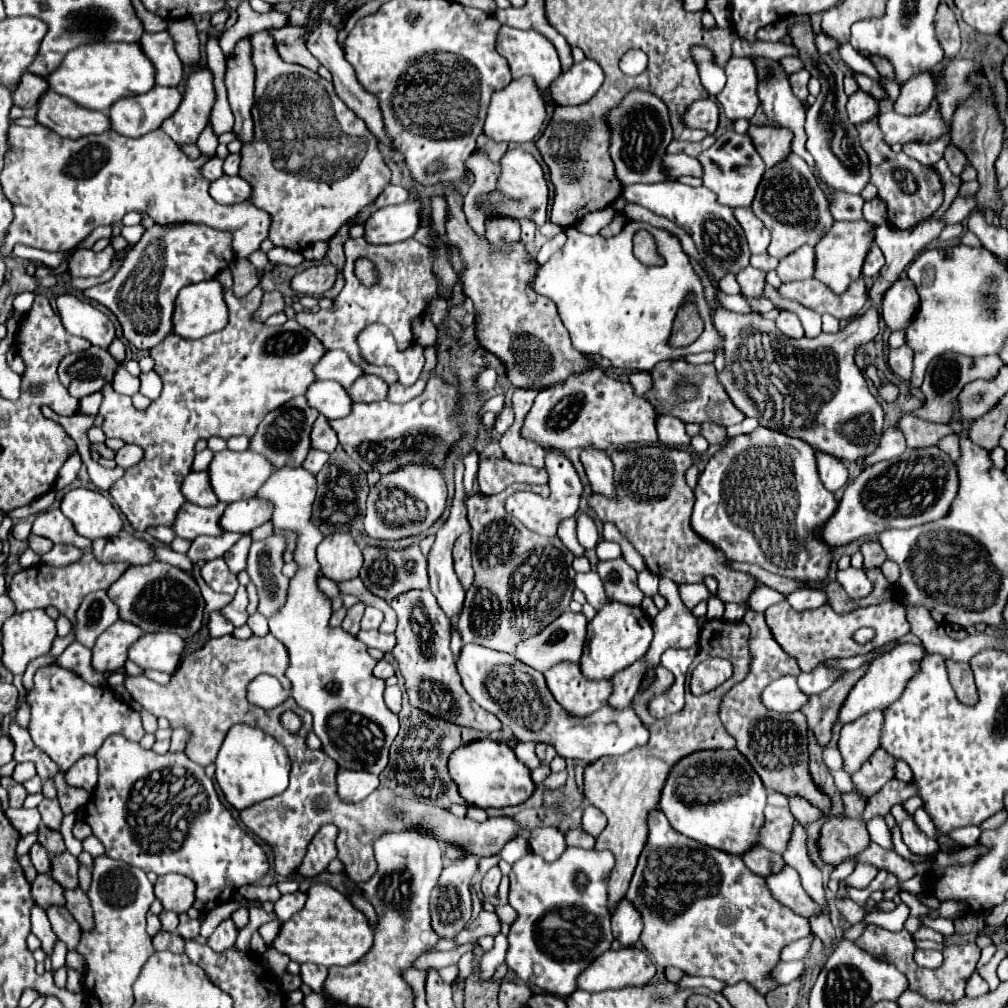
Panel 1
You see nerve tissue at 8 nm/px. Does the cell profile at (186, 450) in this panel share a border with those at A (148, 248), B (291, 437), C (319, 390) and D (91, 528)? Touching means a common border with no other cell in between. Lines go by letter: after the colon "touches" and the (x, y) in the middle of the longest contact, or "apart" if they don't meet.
A: touches (161, 341)
B: touches (274, 409)
C: touches (309, 387)
D: touches (112, 502)

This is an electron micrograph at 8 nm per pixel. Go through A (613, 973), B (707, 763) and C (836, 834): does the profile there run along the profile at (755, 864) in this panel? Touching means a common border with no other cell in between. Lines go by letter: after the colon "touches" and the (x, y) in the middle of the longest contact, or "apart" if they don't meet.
A: apart
B: touches (748, 848)
C: apart

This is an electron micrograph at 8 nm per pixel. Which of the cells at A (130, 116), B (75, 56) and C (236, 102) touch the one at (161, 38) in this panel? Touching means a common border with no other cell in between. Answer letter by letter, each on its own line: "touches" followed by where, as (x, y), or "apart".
A: touches (168, 86)
B: touches (151, 62)
C: apart

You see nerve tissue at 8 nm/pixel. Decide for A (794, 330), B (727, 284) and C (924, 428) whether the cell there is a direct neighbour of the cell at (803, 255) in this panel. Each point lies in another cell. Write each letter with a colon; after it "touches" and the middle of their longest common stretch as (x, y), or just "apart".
A: apart
B: apart
C: apart

